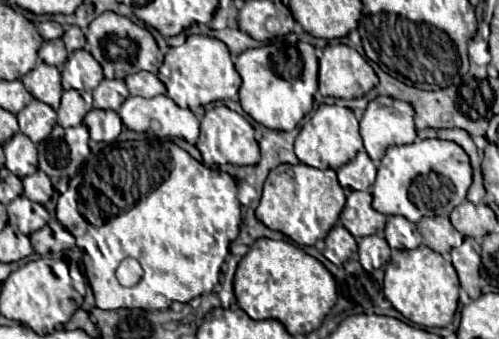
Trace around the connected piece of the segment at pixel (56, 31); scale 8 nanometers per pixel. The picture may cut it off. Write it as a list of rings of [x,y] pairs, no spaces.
[[[55,21],[39,23],[37,29],[39,29],[39,35],[41,35],[45,41],[49,41],[49,39],[57,39],[57,37],[63,35],[63,27],[61,27],[59,23],[55,23]]]

